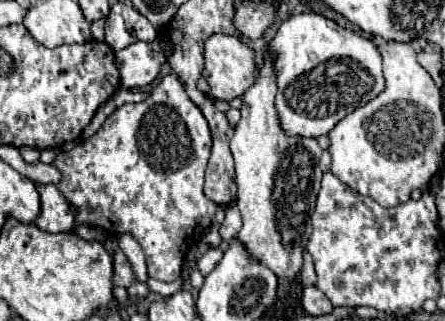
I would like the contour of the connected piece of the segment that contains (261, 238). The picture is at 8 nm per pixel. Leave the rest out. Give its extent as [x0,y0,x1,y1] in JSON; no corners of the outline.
[230,48,322,280]

